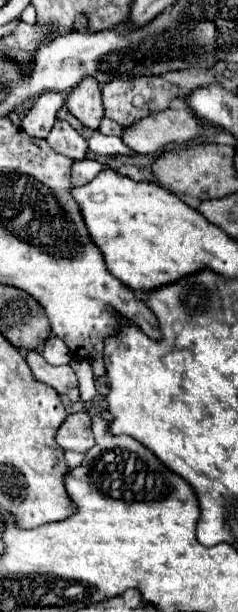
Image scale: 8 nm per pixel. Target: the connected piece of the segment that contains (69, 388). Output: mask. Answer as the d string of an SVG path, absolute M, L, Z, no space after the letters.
M28 351L26 353L26 363L32 369L32 375L36 381L50 385L56 389L60 395L70 397L70 401L78 401L78 381L70 365L50 365L38 351Z

